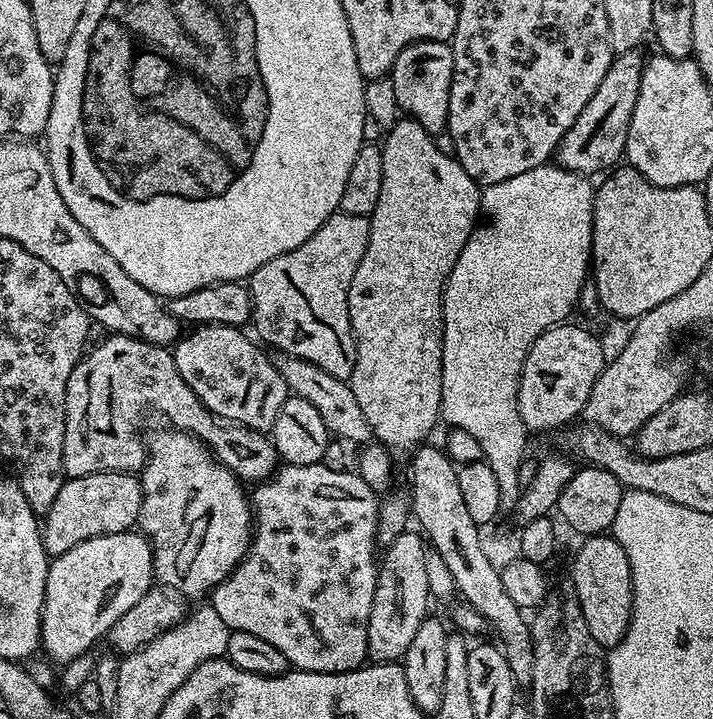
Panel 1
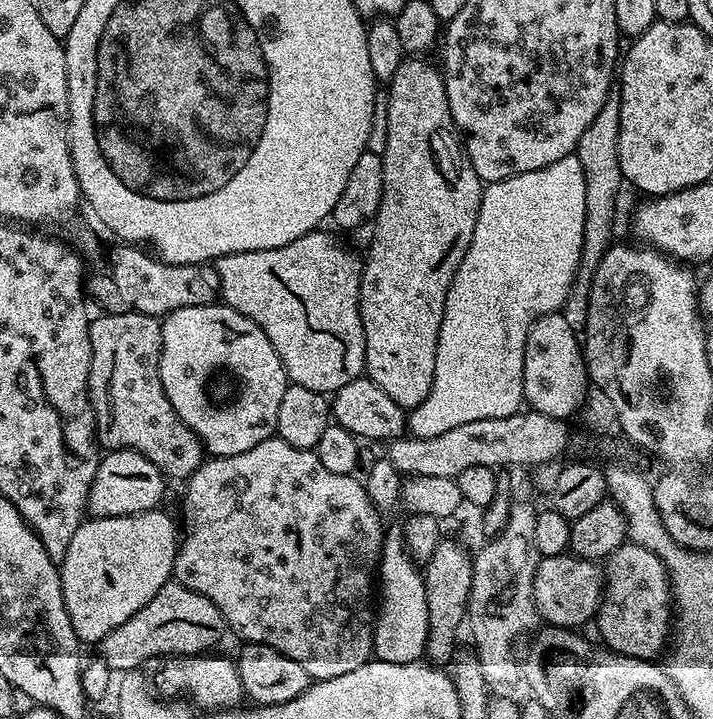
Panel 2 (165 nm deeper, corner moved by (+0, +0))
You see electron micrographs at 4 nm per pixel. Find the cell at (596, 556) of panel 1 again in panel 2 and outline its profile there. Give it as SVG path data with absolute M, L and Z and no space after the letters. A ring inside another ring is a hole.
M625 542L614 549L606 559L602 568L604 591L599 608L596 610L594 625L604 639L603 647L618 656L626 656L629 660L655 661L660 651L665 651L674 628L674 605L672 588L668 584L668 572L664 563L650 550L631 542Z

